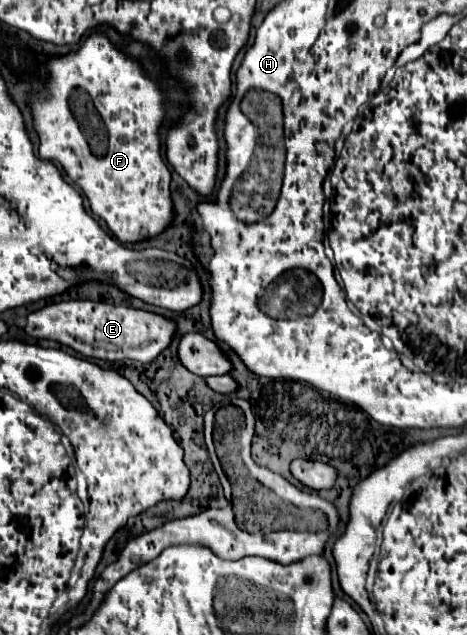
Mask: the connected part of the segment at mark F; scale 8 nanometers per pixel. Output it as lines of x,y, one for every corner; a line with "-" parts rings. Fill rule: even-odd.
90,35
86,41
82,41
78,53
72,53
68,57
62,57
58,61
52,63
52,79
48,79
48,87
46,87
48,95
32,95
30,97
30,107
34,113
34,127
36,133
40,137
40,157
48,159
48,161
58,161
64,171
68,173
68,177
84,191
84,195
90,201
90,209
96,217
100,217
102,221
106,221
108,229
118,237
118,241
122,243
136,243
142,239
148,239
152,235
162,233
172,219
172,199
170,199
170,171
160,155
160,139
158,139
158,129
160,129
160,121
164,117
164,91
160,89
160,81
156,79
148,79
142,73
140,63
136,63
134,59
126,57
124,53
120,53
104,35

